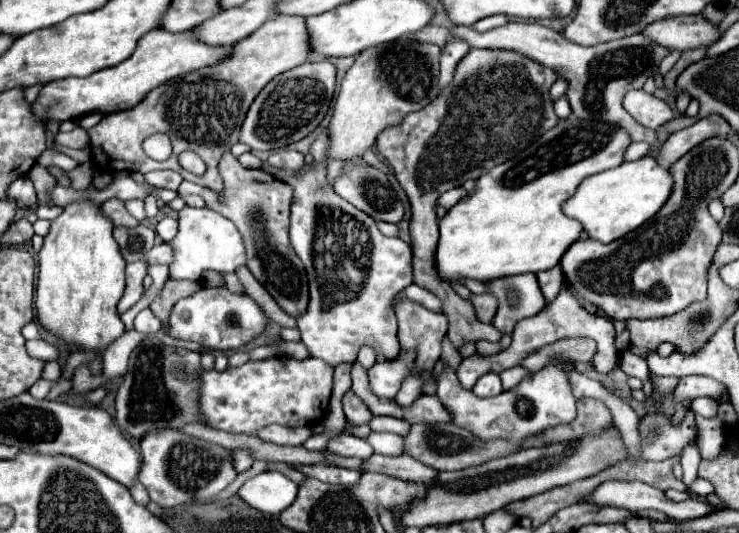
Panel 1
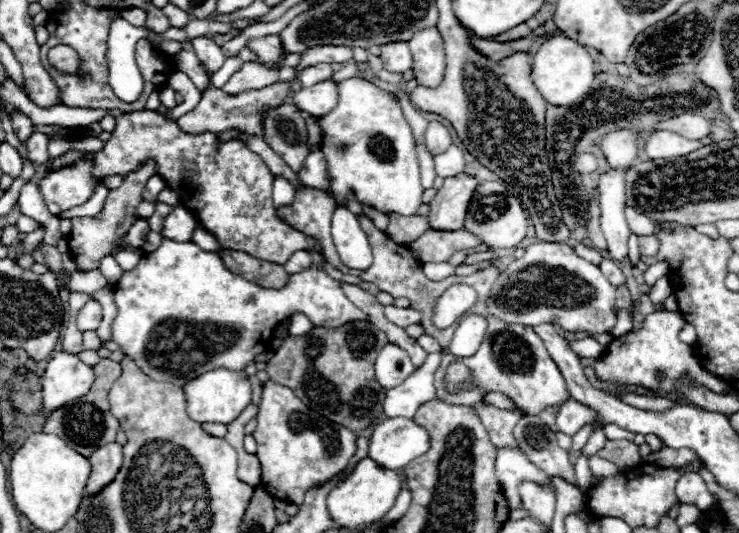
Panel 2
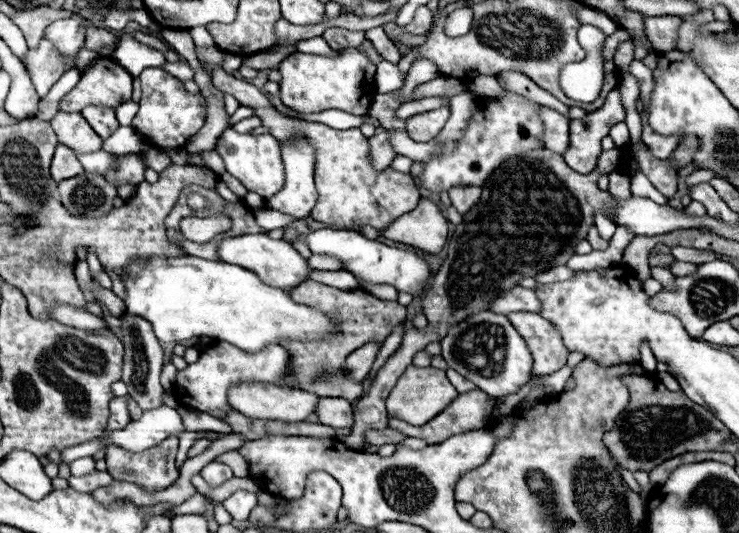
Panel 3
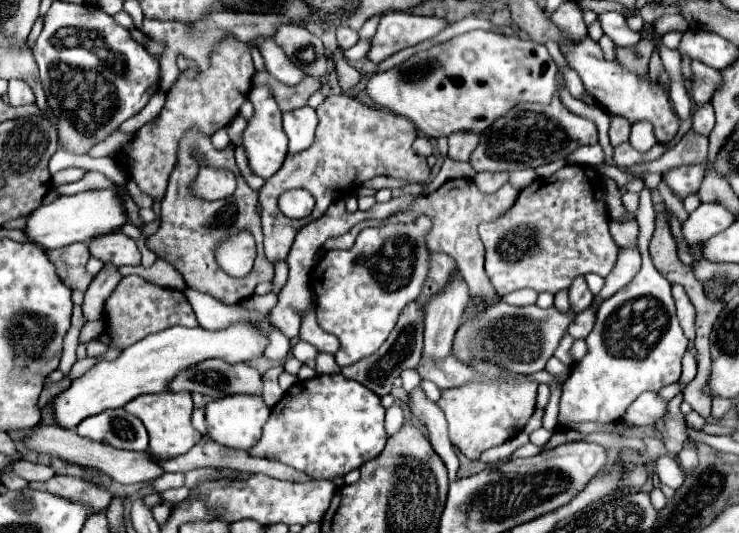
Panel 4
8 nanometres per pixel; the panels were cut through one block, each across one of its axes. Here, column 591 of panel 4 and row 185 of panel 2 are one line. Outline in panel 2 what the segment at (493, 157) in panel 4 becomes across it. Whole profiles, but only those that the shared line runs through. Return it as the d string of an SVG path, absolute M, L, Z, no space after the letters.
M142 166L138 172L132 172L124 178L122 186L116 190L110 190L104 208L100 214L96 216L86 216L86 218L72 218L72 232L68 236L68 246L70 246L70 254L74 258L74 262L84 268L84 270L92 270L100 266L100 260L108 254L112 254L112 250L116 250L118 240L132 228L132 224L136 222L136 208L142 202L142 190L146 180L154 174L152 166Z

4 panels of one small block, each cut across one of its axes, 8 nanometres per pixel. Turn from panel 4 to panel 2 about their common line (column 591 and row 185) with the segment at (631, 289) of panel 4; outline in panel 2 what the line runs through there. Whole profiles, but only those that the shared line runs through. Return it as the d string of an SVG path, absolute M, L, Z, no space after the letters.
M358 76L342 80L338 106L320 116L318 124L322 128L322 152L338 202L346 202L352 190L362 204L370 204L384 214L398 212L412 216L418 212L424 188L420 184L416 144L400 102L390 92Z

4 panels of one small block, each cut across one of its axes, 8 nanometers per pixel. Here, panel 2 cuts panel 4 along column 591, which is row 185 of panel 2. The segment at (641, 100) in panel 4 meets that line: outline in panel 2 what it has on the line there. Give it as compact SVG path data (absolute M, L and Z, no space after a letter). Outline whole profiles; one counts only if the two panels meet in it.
M84 160L72 168L52 172L40 180L38 190L52 214L60 214L72 206L84 204L90 198L96 186L96 180L90 176L92 164L94 160Z

